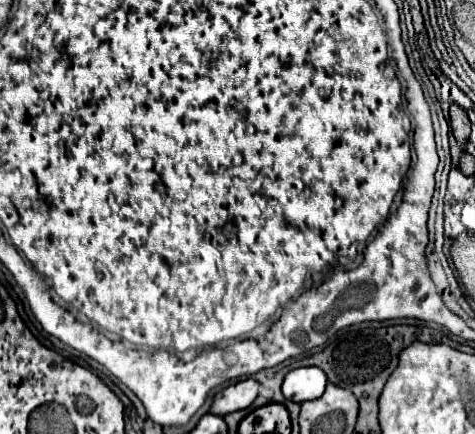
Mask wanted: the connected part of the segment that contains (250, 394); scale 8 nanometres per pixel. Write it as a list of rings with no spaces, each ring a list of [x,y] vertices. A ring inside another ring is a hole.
[[[245,379],[245,381],[239,381],[235,385],[229,385],[221,393],[217,393],[213,407],[211,407],[211,413],[223,417],[223,415],[229,415],[233,411],[251,407],[259,395],[259,387],[261,385],[255,379]]]

